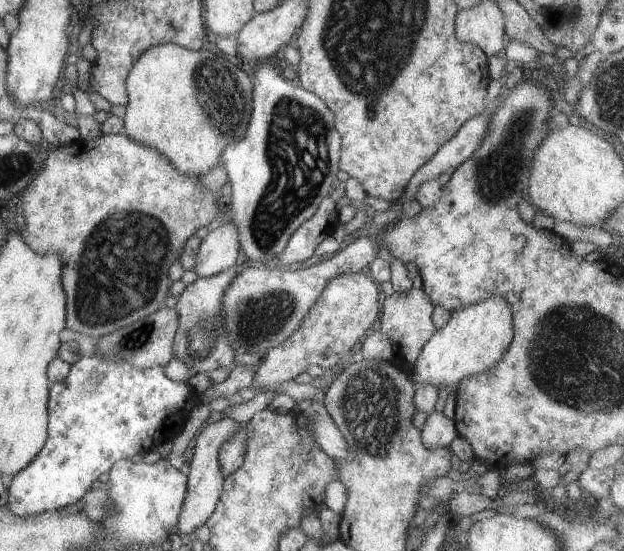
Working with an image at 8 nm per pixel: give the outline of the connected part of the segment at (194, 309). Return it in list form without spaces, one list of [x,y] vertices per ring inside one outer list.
[[[235,265],[210,277],[200,277],[186,286],[184,291],[171,300],[171,307],[178,313],[179,323],[172,341],[172,356],[180,359],[192,375],[215,368],[234,367],[235,350],[226,341],[222,321],[222,293],[236,277]]]

